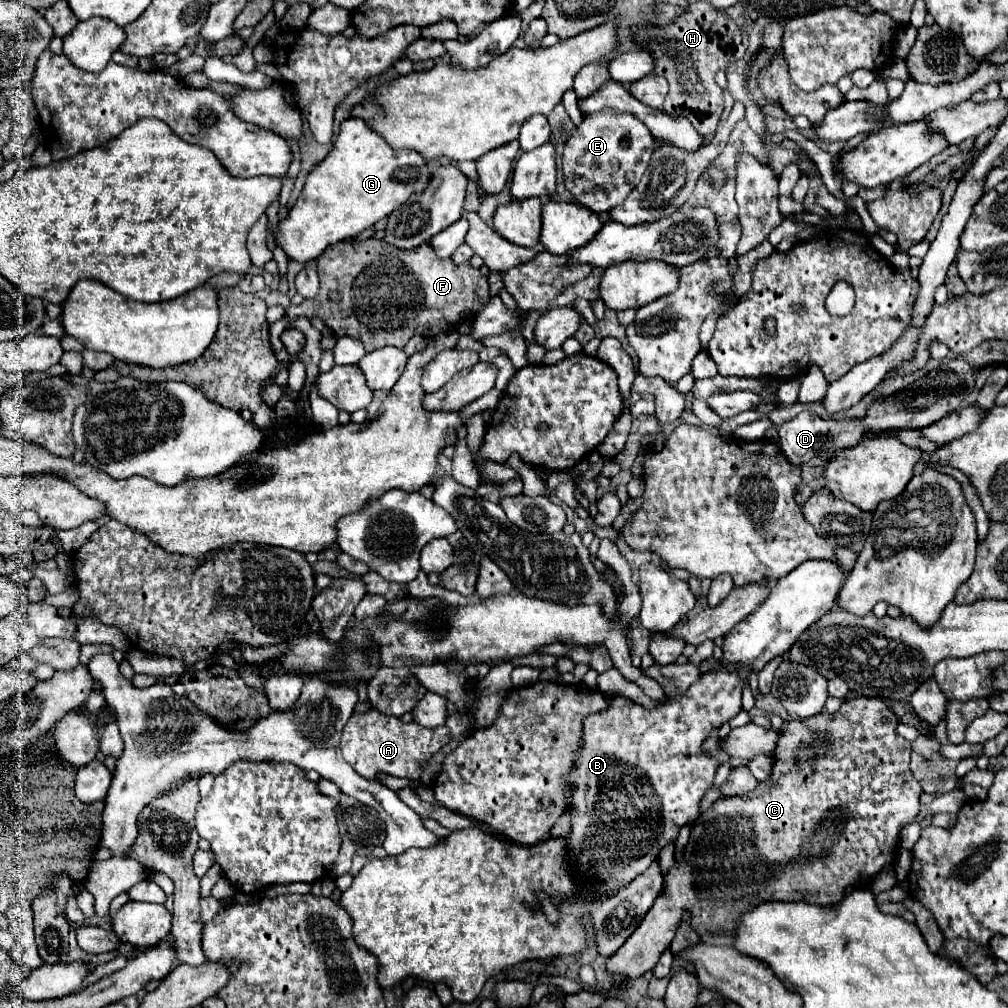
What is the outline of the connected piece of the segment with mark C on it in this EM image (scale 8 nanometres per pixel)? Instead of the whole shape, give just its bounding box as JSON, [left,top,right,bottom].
[606,697,922,979]

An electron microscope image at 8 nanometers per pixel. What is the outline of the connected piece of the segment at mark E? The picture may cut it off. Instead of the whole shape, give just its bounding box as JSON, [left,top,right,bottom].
[564,109,656,213]

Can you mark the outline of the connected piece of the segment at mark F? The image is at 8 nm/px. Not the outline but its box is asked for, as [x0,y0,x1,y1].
[286,239,490,351]

